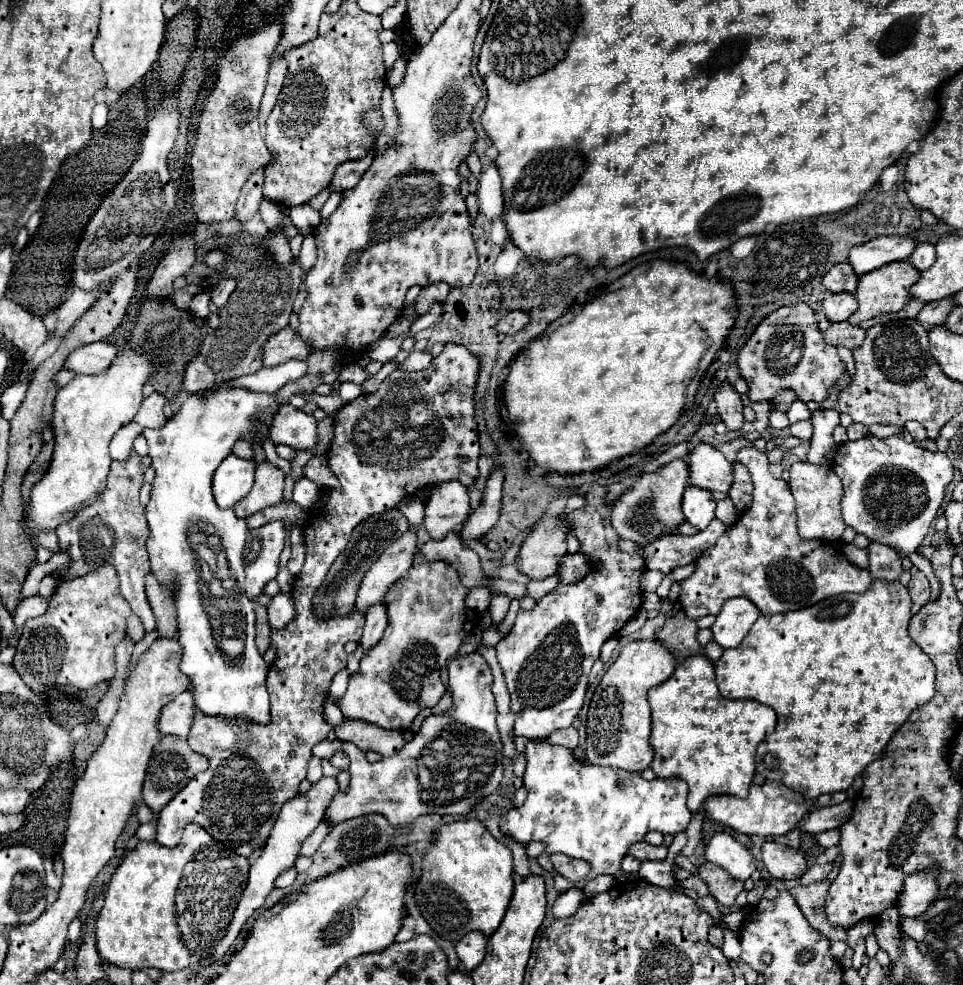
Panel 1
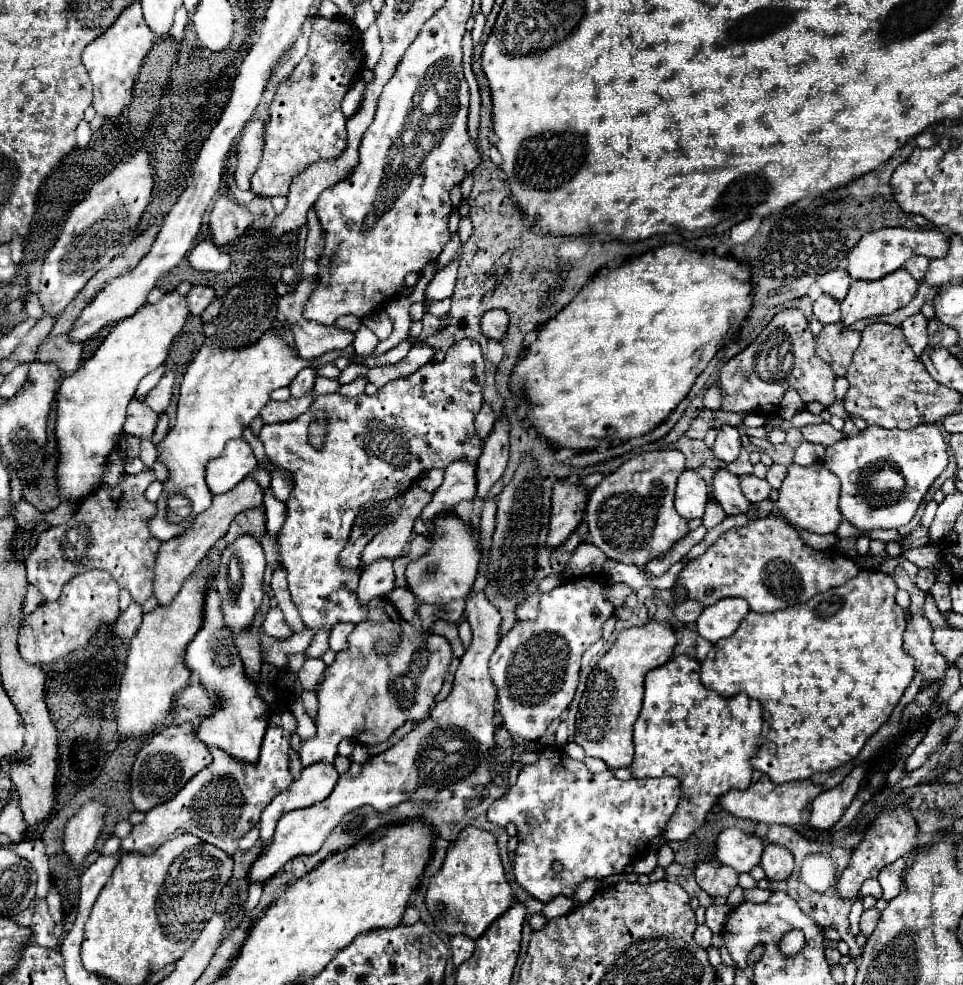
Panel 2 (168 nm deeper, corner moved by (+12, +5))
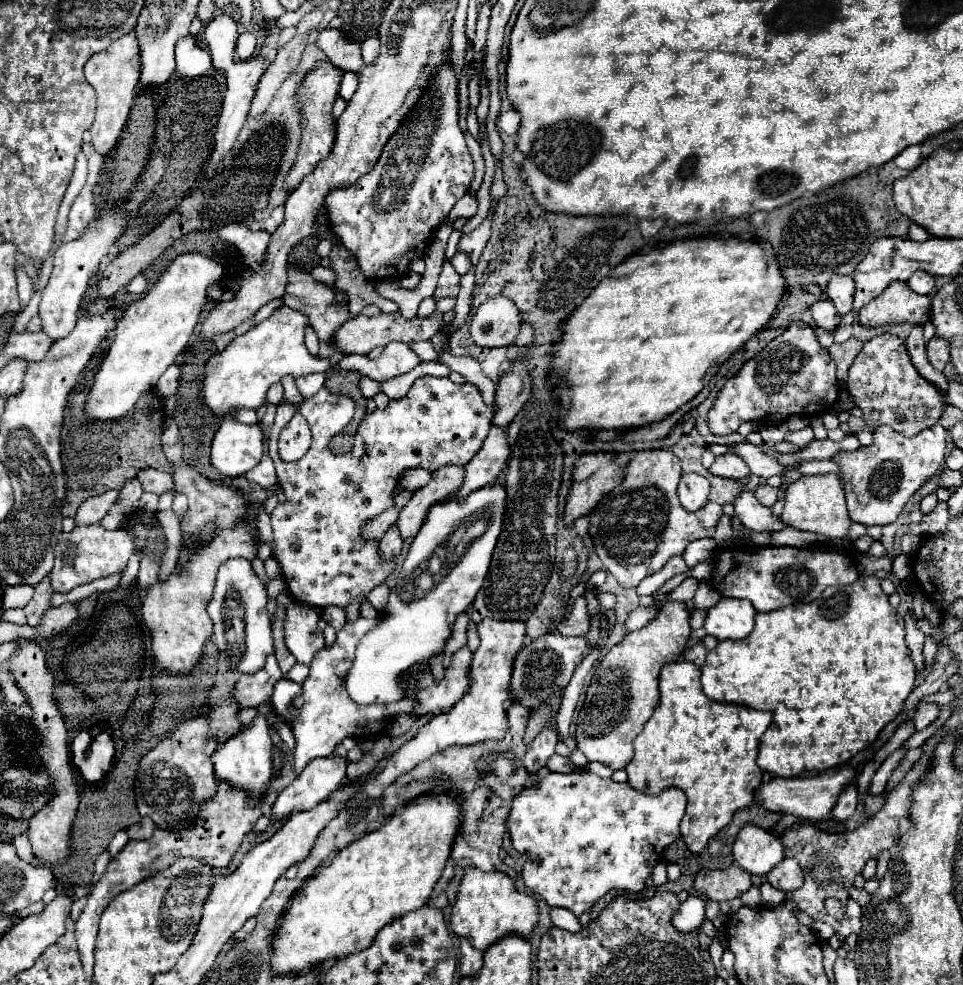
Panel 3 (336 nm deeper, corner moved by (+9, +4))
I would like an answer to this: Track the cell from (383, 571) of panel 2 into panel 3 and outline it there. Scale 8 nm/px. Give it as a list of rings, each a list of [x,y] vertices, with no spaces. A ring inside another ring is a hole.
[[[390,526],[388,532],[386,532],[386,534],[382,536],[382,540],[380,540],[380,556],[382,556],[384,560],[390,560],[390,558],[400,556],[402,544],[404,544],[404,540],[402,540],[402,536],[398,536],[398,528]]]

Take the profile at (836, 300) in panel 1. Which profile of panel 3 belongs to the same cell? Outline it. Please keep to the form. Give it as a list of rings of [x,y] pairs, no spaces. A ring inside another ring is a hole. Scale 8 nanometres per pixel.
[[[820,300],[820,302],[812,304],[810,312],[812,312],[814,324],[826,332],[832,332],[840,324],[840,316],[830,300]]]

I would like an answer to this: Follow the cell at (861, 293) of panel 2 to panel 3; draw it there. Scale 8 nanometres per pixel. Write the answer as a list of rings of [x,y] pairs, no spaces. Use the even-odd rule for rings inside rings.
[[[894,282],[882,296],[876,296],[860,310],[858,322],[864,328],[886,324],[926,324],[930,320],[930,298],[912,292],[904,282]]]

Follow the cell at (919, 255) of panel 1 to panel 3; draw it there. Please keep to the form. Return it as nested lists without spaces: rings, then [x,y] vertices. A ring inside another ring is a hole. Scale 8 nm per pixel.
[[[916,272],[906,284],[910,286],[912,292],[930,296],[932,290],[934,290],[934,276],[930,276],[930,274],[926,274],[926,272]]]

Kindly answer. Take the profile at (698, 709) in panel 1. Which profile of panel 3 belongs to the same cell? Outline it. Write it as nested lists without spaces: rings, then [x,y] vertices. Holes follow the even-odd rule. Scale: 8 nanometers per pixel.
[[[672,662],[660,672],[660,704],[652,718],[644,724],[644,730],[634,738],[634,756],[624,768],[628,772],[628,784],[646,794],[656,794],[666,788],[680,788],[686,798],[686,814],[680,824],[682,838],[690,852],[698,854],[706,844],[732,820],[734,812],[750,806],[756,796],[756,788],[762,784],[762,770],[756,764],[758,740],[772,724],[770,712],[752,710],[736,704],[720,704],[710,700],[700,686],[700,668],[692,662]]]

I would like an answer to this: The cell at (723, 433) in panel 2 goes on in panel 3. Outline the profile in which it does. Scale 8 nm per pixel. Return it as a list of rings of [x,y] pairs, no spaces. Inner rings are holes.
[[[728,452],[720,458],[716,458],[716,462],[710,466],[710,474],[720,476],[720,478],[740,480],[740,478],[746,478],[750,474],[750,470],[742,458],[738,458],[734,452]]]

